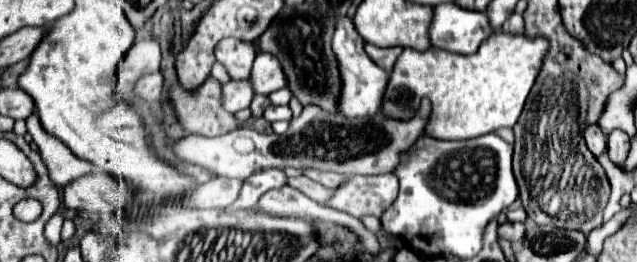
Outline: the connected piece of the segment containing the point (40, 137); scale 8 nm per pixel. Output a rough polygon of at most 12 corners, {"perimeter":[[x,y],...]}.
{"perimeter":[[37,115],[27,131],[39,147],[49,179],[63,187],[69,179],[93,171],[61,141],[43,133]]}

